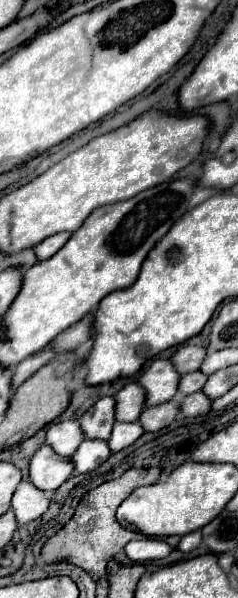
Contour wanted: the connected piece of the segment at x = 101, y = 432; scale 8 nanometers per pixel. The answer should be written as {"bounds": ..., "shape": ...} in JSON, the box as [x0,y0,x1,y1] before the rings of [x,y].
{"bounds":[81,397,115,439],"shape":[[[115,397],[99,399],[83,417],[81,429],[91,439],[109,439],[109,433],[115,423]]]}

